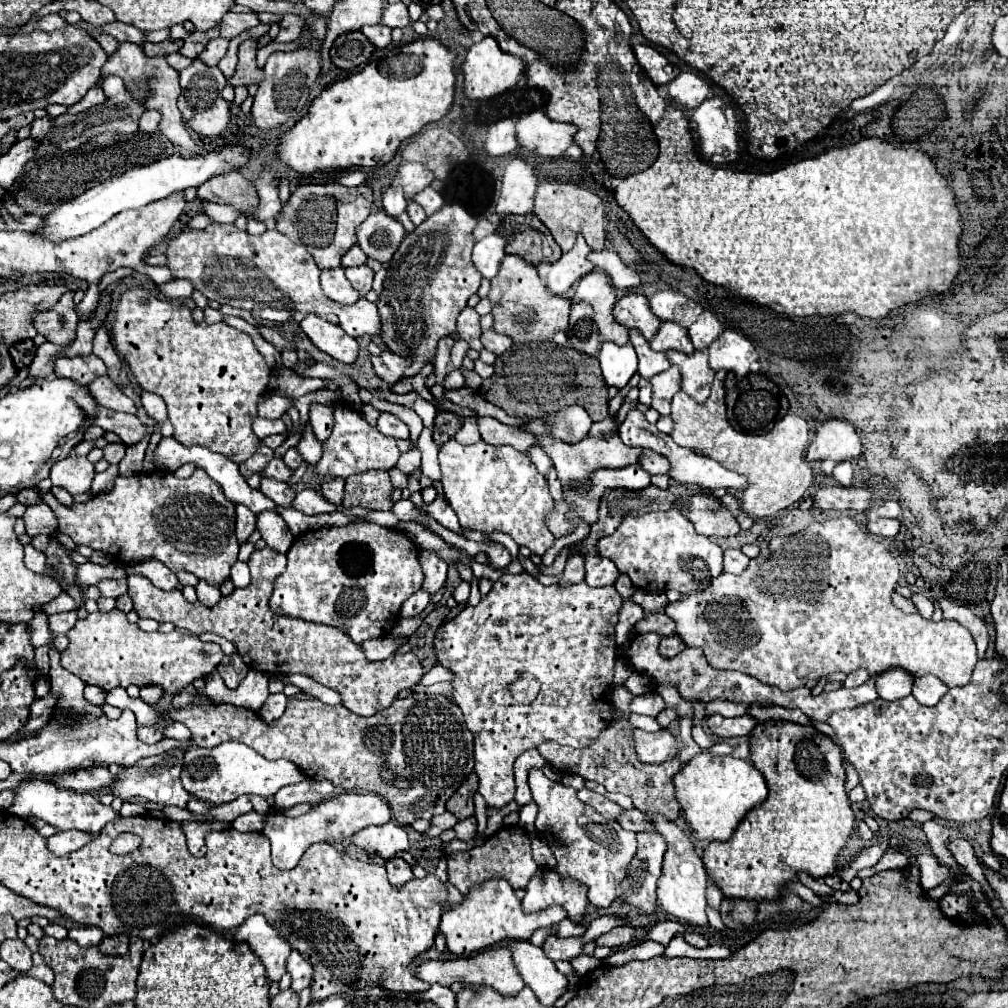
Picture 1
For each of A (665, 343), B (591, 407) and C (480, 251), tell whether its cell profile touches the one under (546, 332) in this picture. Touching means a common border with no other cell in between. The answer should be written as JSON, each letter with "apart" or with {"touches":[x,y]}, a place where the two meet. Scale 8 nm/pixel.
{"A":"apart","B":{"touches":[532,341]},"C":{"touches":[499,268]}}

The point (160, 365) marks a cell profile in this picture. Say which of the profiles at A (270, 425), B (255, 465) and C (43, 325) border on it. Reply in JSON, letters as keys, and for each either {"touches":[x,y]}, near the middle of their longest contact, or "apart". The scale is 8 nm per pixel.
{"A":{"touches":[252,429]},"B":{"touches":[250,456]},"C":"apart"}

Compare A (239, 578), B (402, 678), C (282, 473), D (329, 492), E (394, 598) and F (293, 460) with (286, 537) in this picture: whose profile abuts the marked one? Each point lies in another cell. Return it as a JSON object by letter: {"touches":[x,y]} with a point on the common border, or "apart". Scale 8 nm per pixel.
{"A":"apart","B":{"touches":[276,550]},"C":"apart","D":"apart","E":{"touches":[290,545]},"F":"apart"}

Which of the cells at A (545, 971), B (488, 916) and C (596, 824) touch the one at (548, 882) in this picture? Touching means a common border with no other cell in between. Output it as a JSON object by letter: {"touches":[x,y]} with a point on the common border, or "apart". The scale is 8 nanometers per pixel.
{"A":"apart","B":{"touches":[544,908]},"C":{"touches":[575,880]}}

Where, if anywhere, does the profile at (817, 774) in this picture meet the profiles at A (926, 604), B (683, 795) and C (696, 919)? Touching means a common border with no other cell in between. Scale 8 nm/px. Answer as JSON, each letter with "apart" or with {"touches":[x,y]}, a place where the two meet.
{"A":"apart","B":{"touches":[752,809]},"C":{"touches":[704,867]}}

